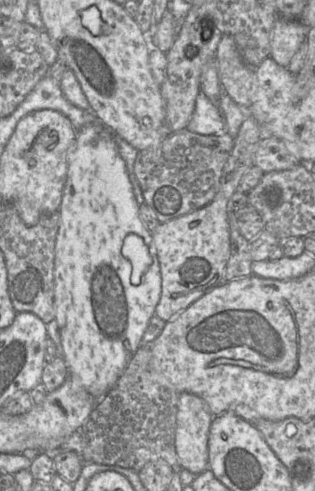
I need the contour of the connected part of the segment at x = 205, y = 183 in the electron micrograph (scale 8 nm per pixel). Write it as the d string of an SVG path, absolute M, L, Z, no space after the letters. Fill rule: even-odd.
M183 129L166 136L157 146L139 151L134 174L144 203L153 210L160 223L202 208L214 199L233 147L234 138L227 132L202 135Z

